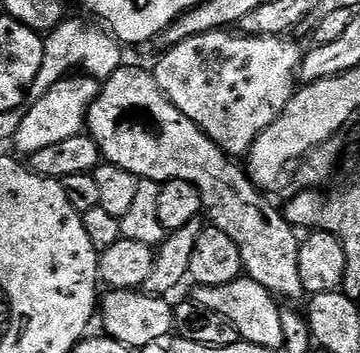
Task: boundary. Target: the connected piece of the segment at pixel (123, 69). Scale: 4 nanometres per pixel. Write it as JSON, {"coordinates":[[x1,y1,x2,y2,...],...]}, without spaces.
{"coordinates":[[125,64,114,71,108,78,103,79,100,95,90,104,86,123,87,133,98,144,103,161,114,164,118,168,126,168,135,178,154,180,166,183,171,178,186,180,198,188,206,211,207,221,226,232,234,244,238,244,238,252,242,252,244,274,253,278,262,288,266,288,277,299,305,297,302,288,302,276,298,276,298,252,301,239,296,238,297,231,284,218,283,213,271,202,271,197,265,196,248,177,248,171,239,161,233,160,229,154,190,116,182,116,178,108,174,108,171,100,161,92,156,83,156,75,151,69,143,70,140,66]]}

